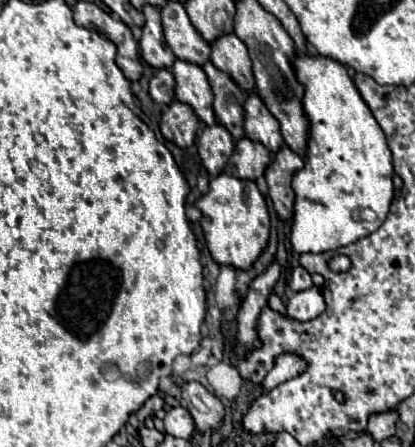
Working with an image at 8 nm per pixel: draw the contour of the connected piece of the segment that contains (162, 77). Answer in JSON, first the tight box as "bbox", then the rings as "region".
{"bbox":[149,70,175,104],"region":[[[157,70],[149,82],[149,94],[157,104],[171,104],[175,100],[175,78],[171,70]]]}

